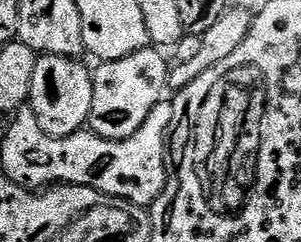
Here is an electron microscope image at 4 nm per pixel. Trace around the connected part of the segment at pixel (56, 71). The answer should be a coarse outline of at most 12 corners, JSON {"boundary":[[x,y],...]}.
{"boundary":[[38,55],[28,107],[52,136],[86,127],[93,72]]}

